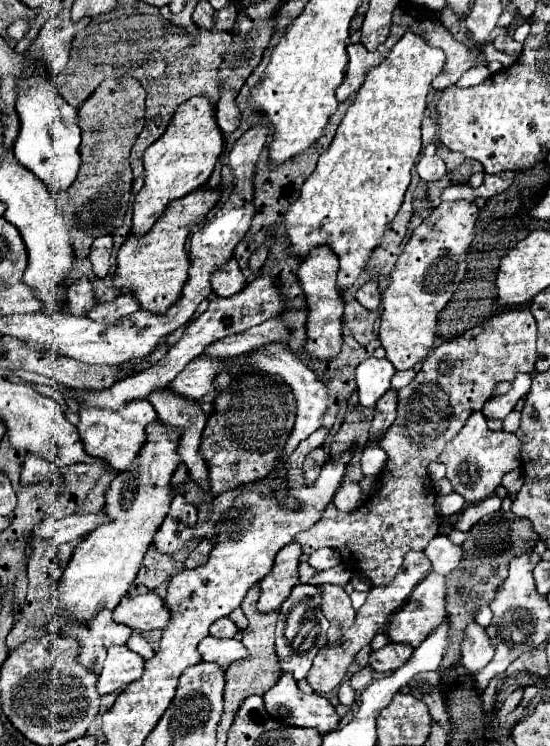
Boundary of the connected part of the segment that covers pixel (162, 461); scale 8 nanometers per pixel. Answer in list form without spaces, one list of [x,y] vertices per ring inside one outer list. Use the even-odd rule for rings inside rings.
[[[158,420],[146,430],[146,444],[142,452],[134,458],[134,464],[126,472],[118,472],[116,478],[106,488],[106,504],[102,512],[108,516],[108,522],[90,532],[76,548],[64,570],[62,580],[58,582],[60,590],[60,618],[90,620],[102,608],[114,610],[118,602],[128,594],[130,584],[134,582],[142,558],[152,544],[154,532],[158,532],[168,508],[174,498],[174,488],[170,488],[170,476],[174,468],[182,464],[178,456],[178,442],[182,430],[170,428]]]

